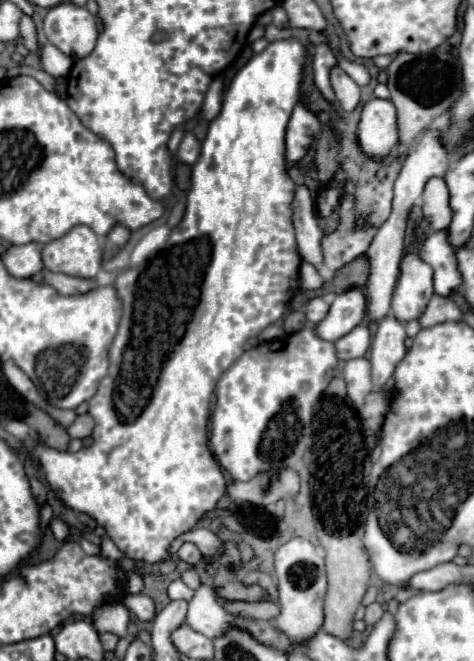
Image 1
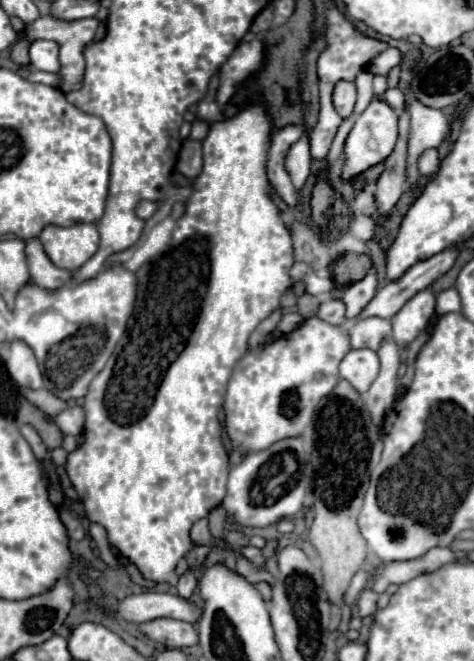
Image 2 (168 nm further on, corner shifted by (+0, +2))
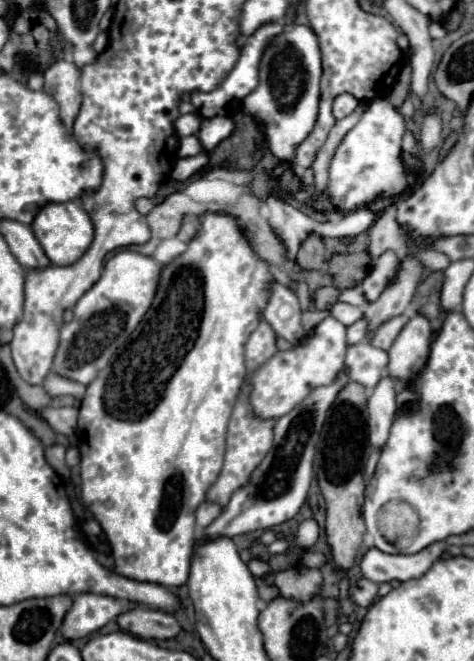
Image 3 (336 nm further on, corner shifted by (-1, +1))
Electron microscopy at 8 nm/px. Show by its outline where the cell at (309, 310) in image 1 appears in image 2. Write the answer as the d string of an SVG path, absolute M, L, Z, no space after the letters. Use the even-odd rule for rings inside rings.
M326 300L320 304L318 316L330 324L346 324L346 306L342 300Z

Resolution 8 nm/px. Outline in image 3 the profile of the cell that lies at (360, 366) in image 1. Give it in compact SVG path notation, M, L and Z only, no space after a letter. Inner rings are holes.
M367 341L351 345L345 357L345 373L349 381L361 383L363 387L375 387L387 369L387 353L373 347Z

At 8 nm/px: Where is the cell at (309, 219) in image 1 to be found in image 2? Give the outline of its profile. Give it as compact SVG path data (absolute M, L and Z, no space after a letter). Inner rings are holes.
M304 132L298 142L294 142L286 154L286 170L292 178L292 184L296 190L302 190L308 174L310 174L310 144L308 144L308 134Z

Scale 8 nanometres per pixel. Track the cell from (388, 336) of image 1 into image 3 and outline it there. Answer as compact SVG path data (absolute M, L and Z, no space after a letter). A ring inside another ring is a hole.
M385 375L377 387L373 389L373 395L369 397L367 409L369 409L369 441L375 447L383 447L391 429L391 423L397 415L397 403L395 403L395 381Z

